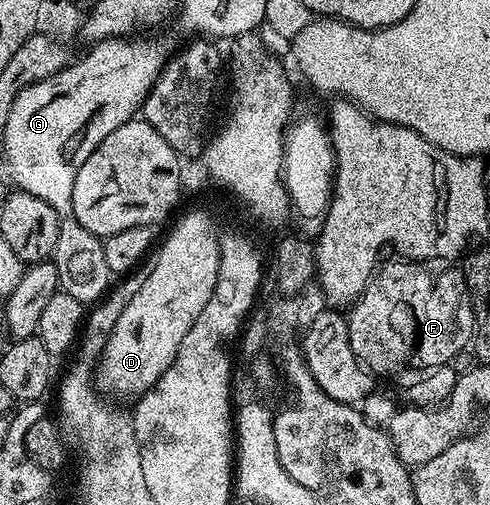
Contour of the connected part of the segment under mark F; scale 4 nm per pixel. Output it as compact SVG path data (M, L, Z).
M398 262L402 263L383 266L349 308L347 333L354 357L360 364L378 371L402 371L405 367L433 369L453 364L453 359L471 346L474 337L474 305L470 301L470 290L466 288L465 274L459 268L457 271L454 265Z

